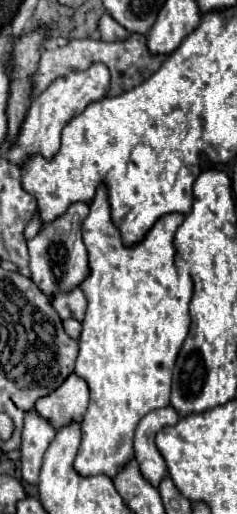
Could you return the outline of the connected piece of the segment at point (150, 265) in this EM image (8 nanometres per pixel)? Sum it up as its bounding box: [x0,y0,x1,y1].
[75,183,193,477]

